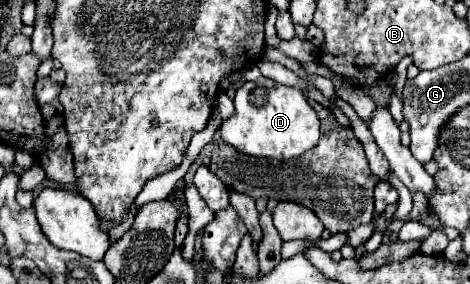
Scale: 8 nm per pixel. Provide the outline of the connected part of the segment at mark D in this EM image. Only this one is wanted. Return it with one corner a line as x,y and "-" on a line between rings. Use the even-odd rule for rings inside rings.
260,76
254,82
244,82
234,96
236,112
222,122
222,140
248,156
290,160
314,148
320,138
320,122
306,96
294,88

